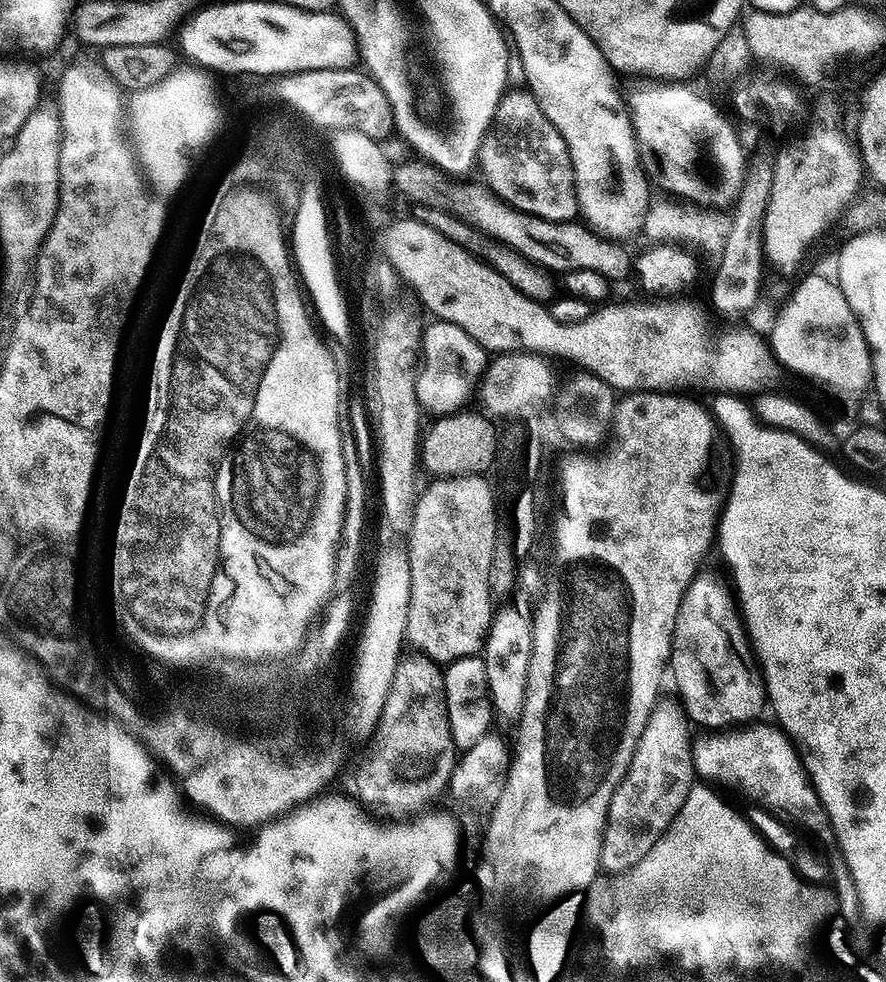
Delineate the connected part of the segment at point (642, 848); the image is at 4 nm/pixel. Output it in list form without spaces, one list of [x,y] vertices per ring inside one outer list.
[[[659,705],[653,709],[651,717],[642,730],[642,738],[634,750],[632,765],[626,770],[622,782],[614,790],[614,798],[610,798],[608,817],[604,827],[604,837],[600,847],[600,868],[609,874],[626,872],[645,858],[651,847],[662,837],[664,831],[674,821],[681,811],[682,802],[688,801],[694,783],[694,769],[692,766],[692,745],[694,736],[688,733],[690,721],[679,705]]]

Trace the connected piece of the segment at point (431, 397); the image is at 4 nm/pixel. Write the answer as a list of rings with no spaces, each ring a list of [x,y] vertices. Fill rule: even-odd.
[[[434,320],[423,329],[421,337],[421,360],[417,371],[415,388],[421,407],[441,416],[461,409],[472,387],[479,381],[487,367],[488,353],[463,329],[455,324]]]

